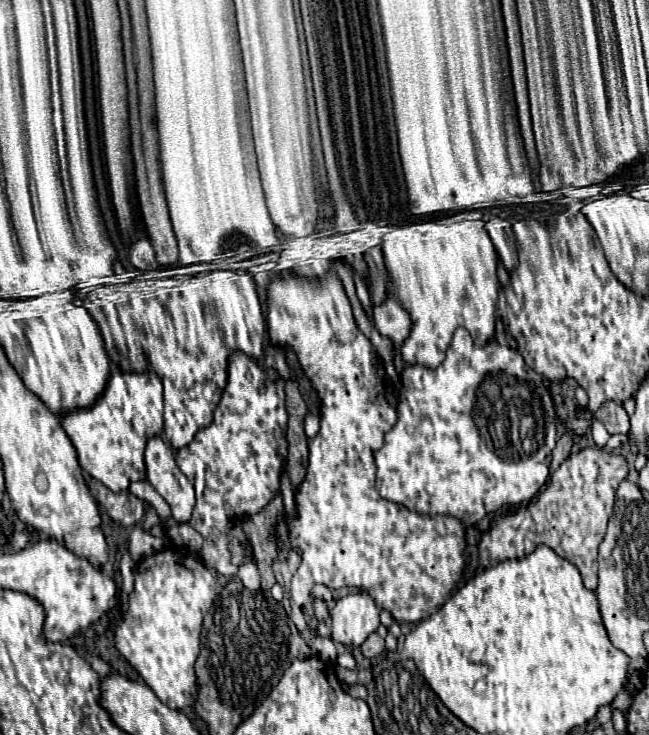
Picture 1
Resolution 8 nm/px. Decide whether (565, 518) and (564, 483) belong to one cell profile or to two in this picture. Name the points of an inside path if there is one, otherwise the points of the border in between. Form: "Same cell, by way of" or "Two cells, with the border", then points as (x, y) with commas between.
Same cell, by way of (564, 518), (563, 496)

